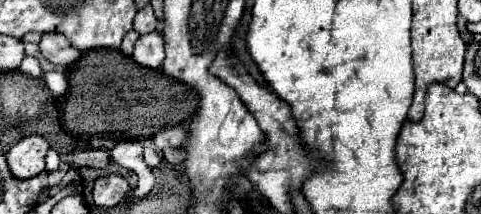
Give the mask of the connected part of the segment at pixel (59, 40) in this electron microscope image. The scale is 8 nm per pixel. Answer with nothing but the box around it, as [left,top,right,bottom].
[39,32,81,66]

